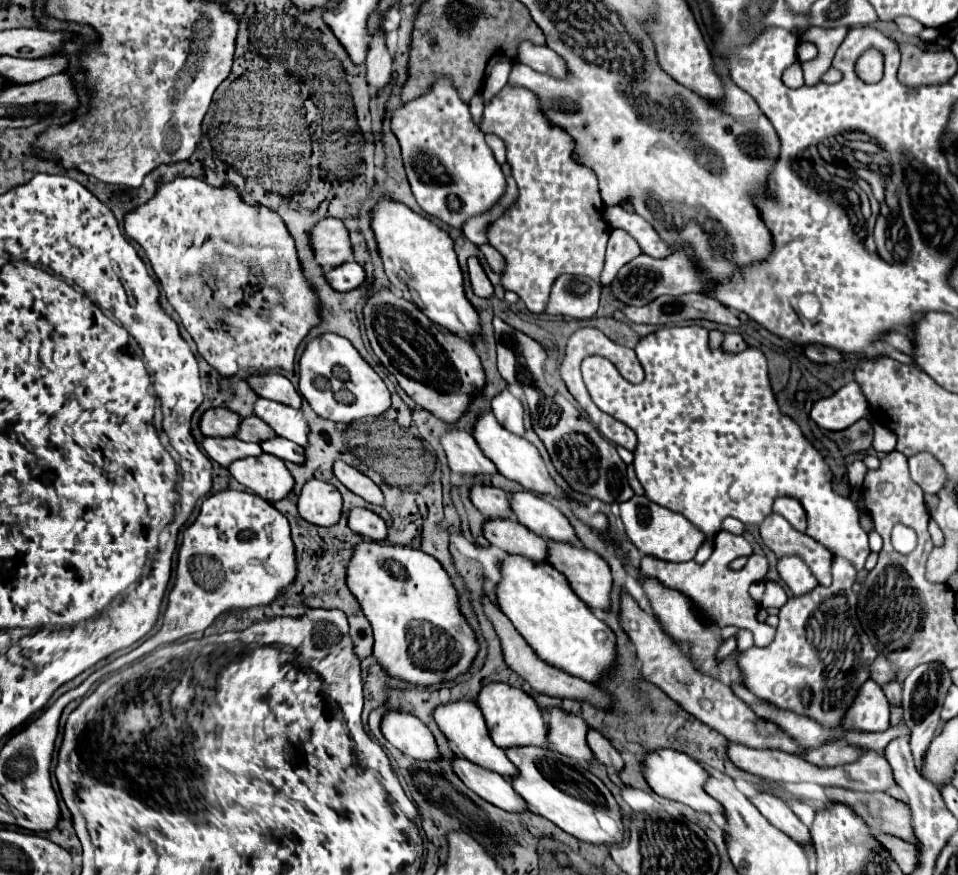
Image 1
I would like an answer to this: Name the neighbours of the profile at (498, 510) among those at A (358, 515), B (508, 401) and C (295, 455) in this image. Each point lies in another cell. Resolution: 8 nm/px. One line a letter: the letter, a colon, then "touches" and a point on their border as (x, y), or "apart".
A: apart
B: apart
C: apart

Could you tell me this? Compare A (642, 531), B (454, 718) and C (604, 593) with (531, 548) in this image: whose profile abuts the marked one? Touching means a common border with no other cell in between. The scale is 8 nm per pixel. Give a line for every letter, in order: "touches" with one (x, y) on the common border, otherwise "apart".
A: apart
B: apart
C: touches (545, 551)

